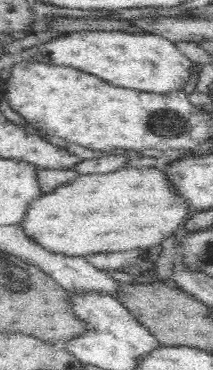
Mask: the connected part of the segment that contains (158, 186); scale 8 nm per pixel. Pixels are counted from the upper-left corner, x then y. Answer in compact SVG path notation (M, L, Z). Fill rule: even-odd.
M126 165L110 174L87 174L76 177L72 182L59 186L54 192L46 193L31 204L28 216L21 226L30 238L35 238L48 250L68 256L84 257L98 252L124 252L147 250L162 244L170 236L179 236L187 220L195 210L179 192L169 174L160 167L136 167Z

